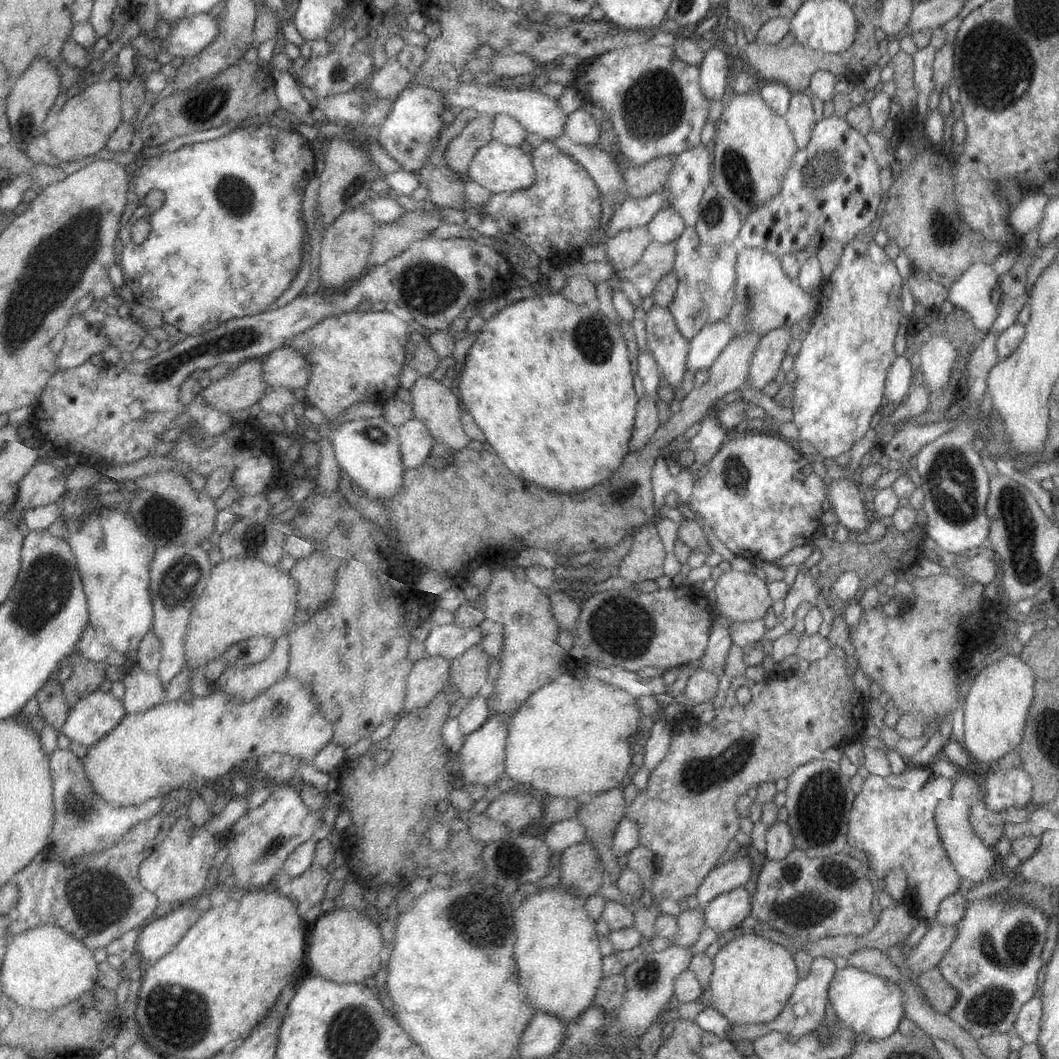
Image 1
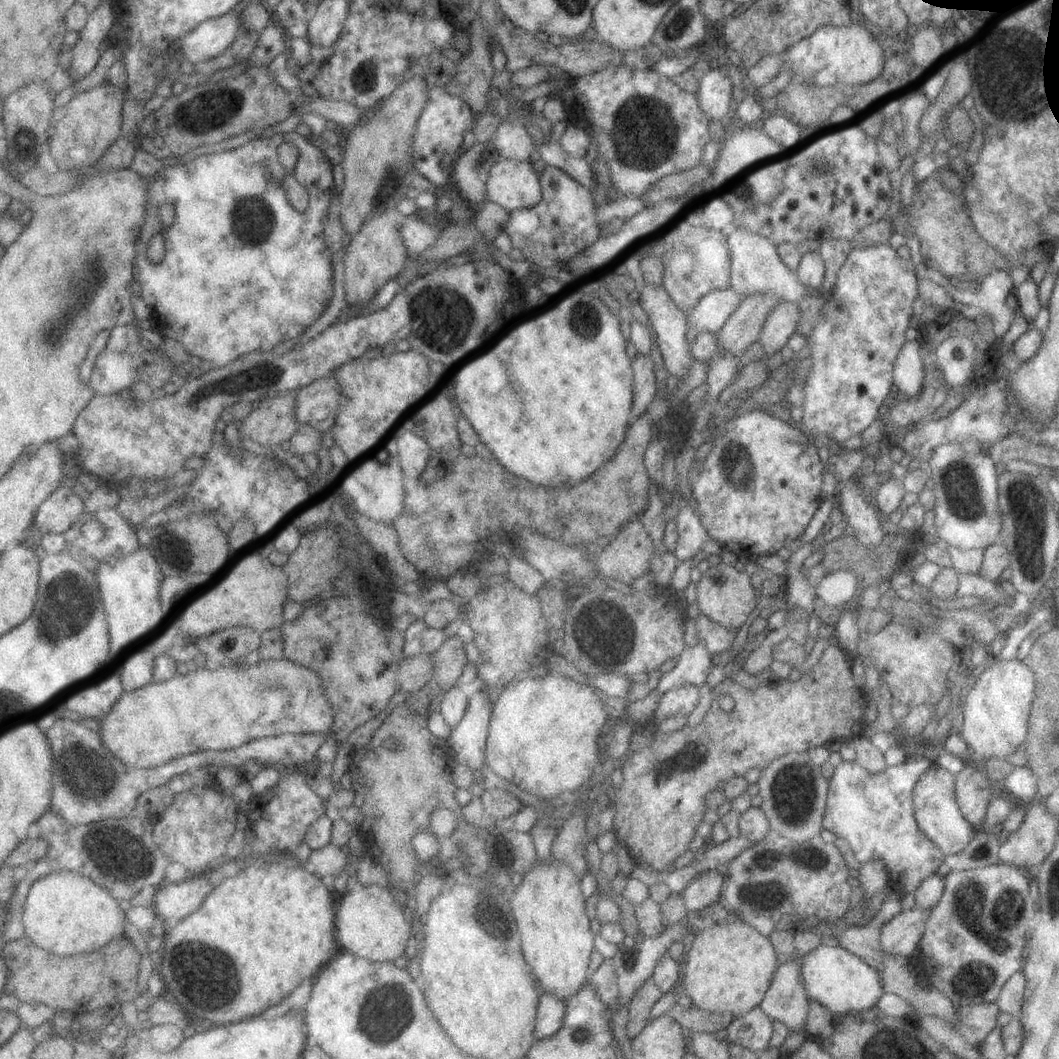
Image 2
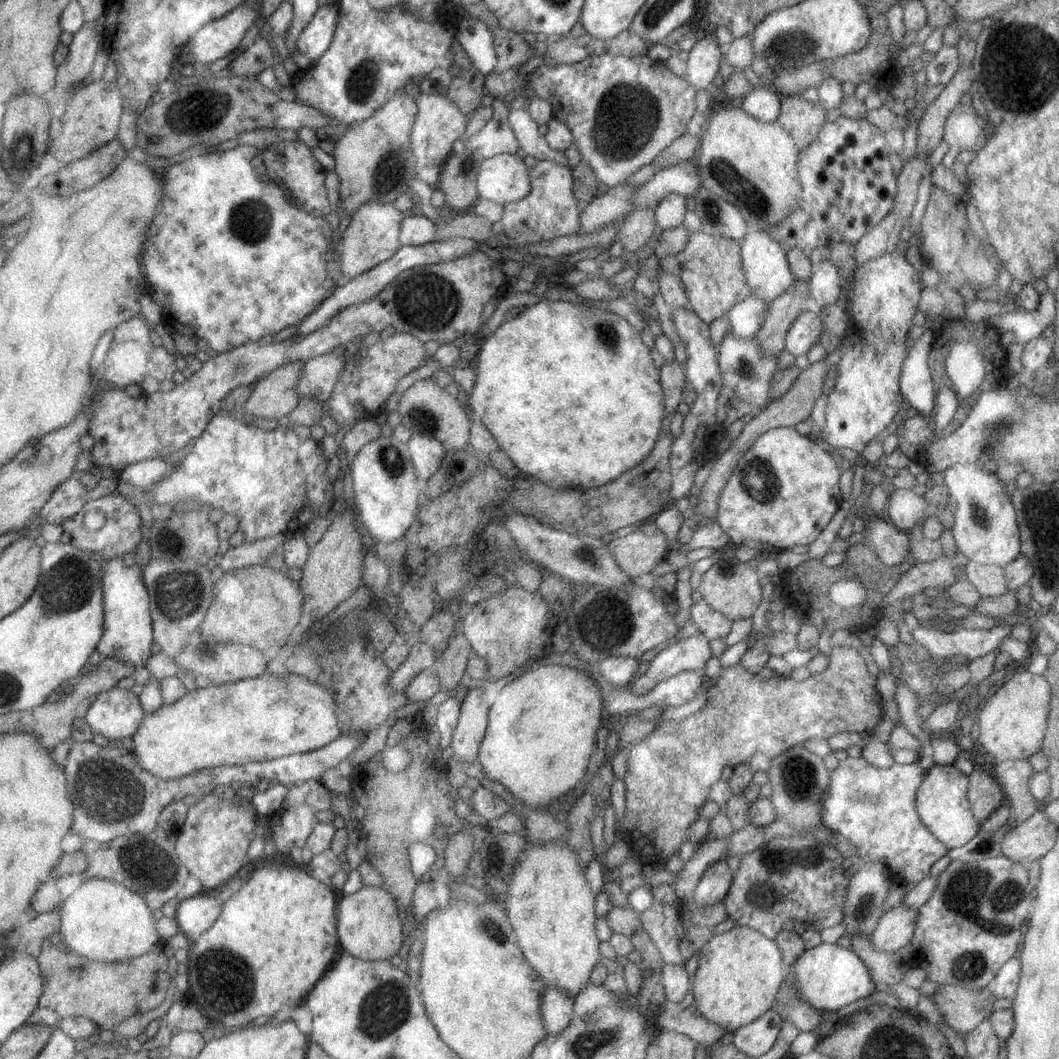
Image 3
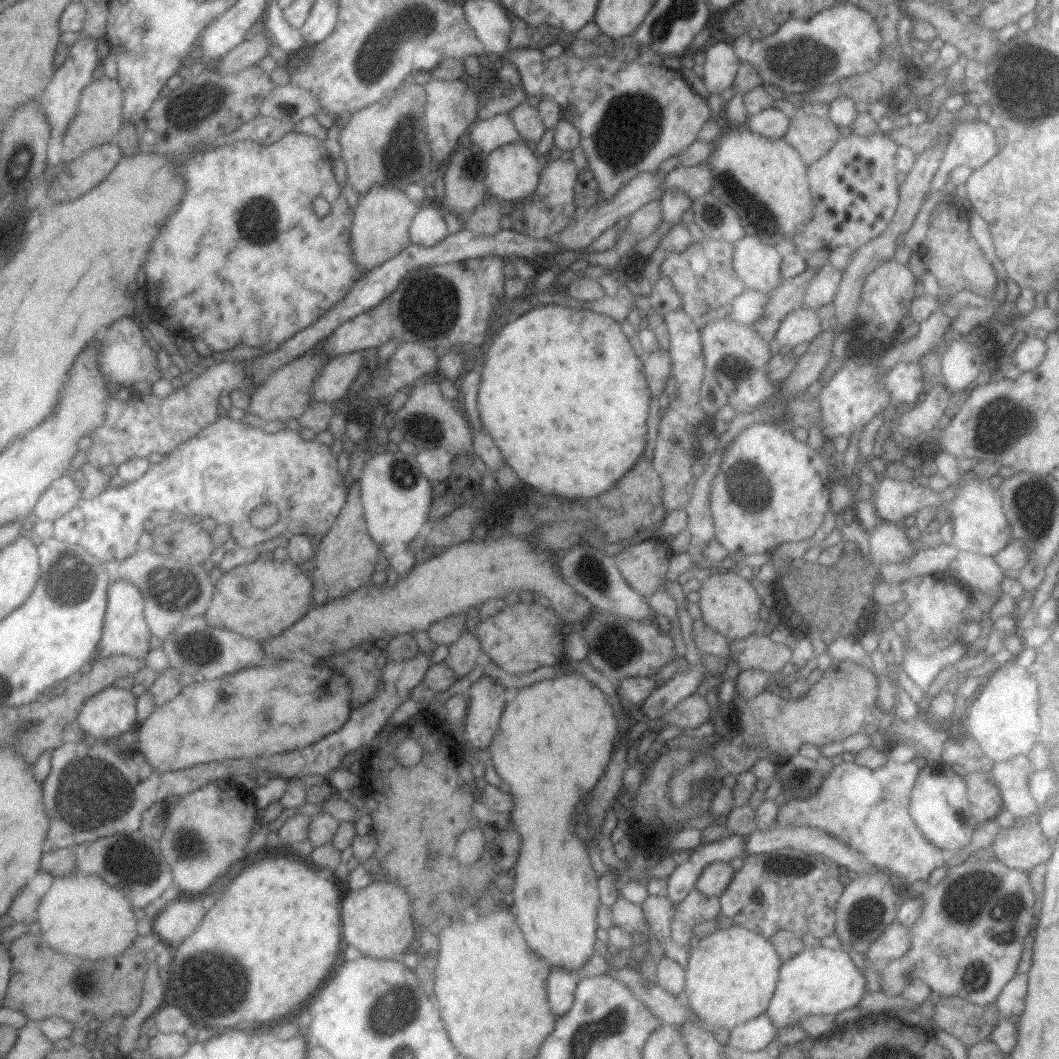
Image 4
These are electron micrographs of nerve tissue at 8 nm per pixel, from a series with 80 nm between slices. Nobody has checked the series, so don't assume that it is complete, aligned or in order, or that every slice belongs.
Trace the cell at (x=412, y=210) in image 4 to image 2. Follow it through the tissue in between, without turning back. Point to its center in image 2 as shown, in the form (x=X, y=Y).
(x=377, y=252)

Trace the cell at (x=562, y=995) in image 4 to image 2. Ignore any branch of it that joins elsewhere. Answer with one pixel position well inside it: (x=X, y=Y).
(x=550, y=1010)

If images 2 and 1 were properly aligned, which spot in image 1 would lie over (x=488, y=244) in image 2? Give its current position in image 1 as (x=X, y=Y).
(x=473, y=222)

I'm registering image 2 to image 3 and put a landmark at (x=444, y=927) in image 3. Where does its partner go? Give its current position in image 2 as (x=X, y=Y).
(x=451, y=923)

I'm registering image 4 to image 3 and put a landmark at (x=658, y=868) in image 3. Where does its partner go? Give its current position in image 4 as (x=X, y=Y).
(x=656, y=868)

